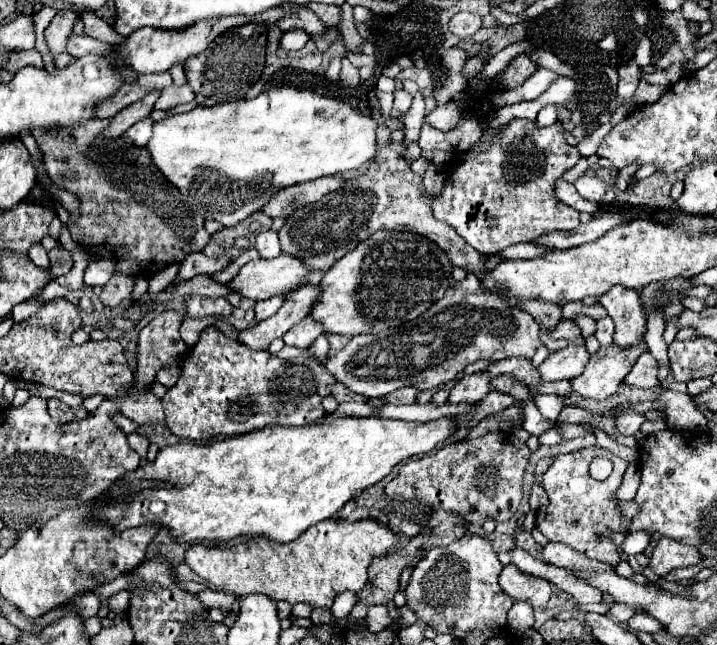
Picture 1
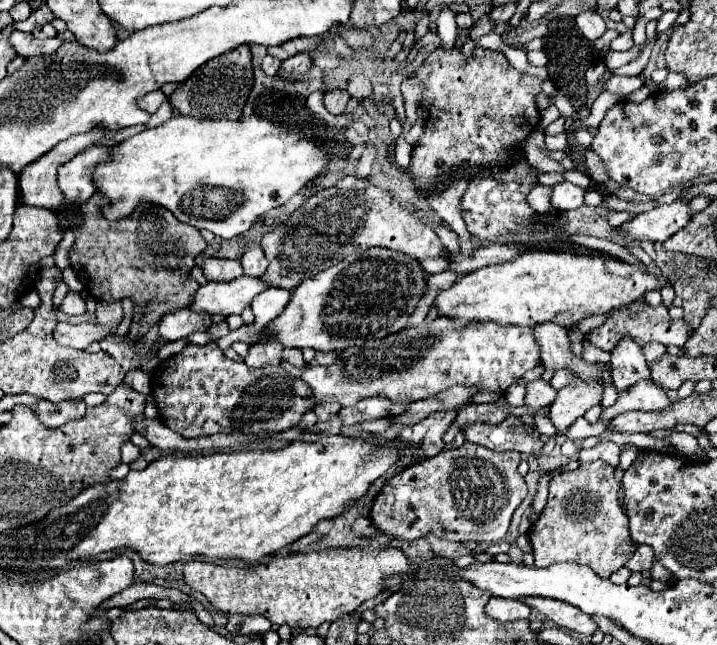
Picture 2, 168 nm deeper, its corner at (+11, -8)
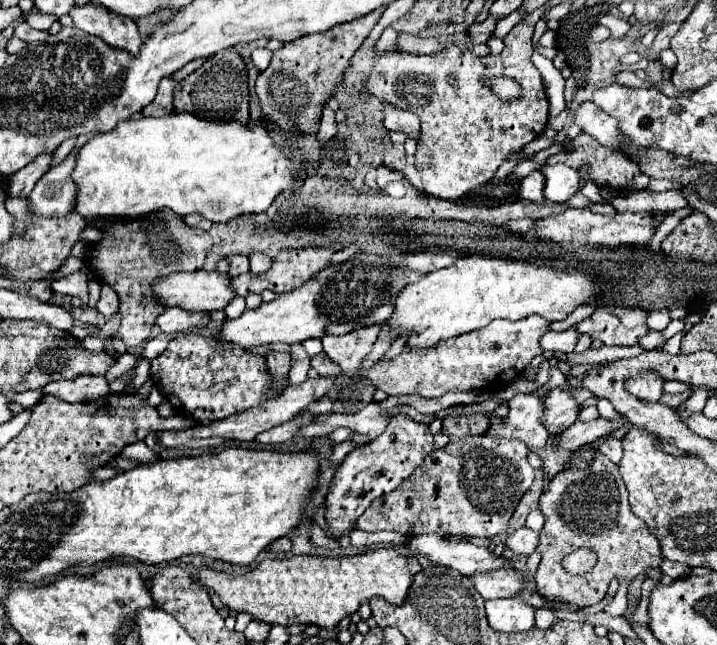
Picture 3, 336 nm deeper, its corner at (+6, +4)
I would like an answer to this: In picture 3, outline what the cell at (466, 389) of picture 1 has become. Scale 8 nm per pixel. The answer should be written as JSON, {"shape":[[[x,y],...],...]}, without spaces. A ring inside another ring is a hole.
{"shape":[[[407,414],[393,416],[381,436],[349,452],[341,462],[325,502],[327,506],[325,520],[329,524],[329,534],[339,536],[341,532],[347,532],[377,496],[393,492],[405,478],[409,478],[423,464],[423,460],[431,452],[433,452],[433,434],[429,430],[429,424],[415,422]]]}

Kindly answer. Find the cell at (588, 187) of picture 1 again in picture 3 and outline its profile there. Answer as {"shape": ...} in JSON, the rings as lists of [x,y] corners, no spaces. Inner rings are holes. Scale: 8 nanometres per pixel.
{"shape":[[[545,164],[541,170],[545,174],[545,198],[549,202],[567,202],[573,194],[581,190],[581,174],[565,164]]]}

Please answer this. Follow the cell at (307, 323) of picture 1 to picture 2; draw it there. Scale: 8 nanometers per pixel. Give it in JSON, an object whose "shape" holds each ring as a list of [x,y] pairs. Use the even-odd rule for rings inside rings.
{"shape":[[[284,348],[282,358],[284,358],[286,362],[298,366],[298,368],[304,368],[304,364],[306,364],[306,362],[302,360],[302,350],[296,350],[296,348]]]}

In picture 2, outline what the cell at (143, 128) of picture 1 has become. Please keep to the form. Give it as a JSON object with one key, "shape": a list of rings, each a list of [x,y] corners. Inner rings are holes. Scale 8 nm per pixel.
{"shape":[[[92,146],[86,148],[84,152],[78,152],[72,160],[68,160],[68,164],[60,166],[58,184],[60,190],[64,192],[64,204],[60,206],[60,210],[66,210],[70,206],[80,206],[94,194],[92,172],[98,162],[108,158],[110,158],[110,148]]]}

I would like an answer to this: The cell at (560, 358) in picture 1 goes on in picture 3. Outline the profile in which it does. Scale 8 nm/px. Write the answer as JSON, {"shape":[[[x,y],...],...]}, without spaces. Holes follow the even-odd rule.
{"shape":[[[517,394],[507,400],[507,404],[507,418],[499,420],[497,416],[491,416],[489,436],[519,438],[525,440],[531,450],[543,448],[549,440],[549,432],[545,432],[545,426],[541,424],[543,398],[537,394]]]}

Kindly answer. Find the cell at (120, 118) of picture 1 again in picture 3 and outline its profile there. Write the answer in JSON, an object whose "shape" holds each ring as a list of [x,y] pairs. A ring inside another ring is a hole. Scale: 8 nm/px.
{"shape":[[[45,152],[41,156],[37,156],[33,162],[29,162],[25,168],[21,168],[19,172],[15,172],[9,180],[7,186],[7,194],[9,196],[19,196],[19,198],[27,198],[33,190],[33,186],[49,172],[51,168],[51,160],[55,156],[53,152]]]}

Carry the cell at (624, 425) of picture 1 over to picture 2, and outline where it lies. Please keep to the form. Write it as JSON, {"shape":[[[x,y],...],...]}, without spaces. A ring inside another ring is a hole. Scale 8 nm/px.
{"shape":[[[602,440],[592,450],[582,450],[580,452],[580,462],[594,462],[594,460],[604,460],[606,464],[616,468],[618,462],[620,462],[620,448],[618,448],[618,444]]]}

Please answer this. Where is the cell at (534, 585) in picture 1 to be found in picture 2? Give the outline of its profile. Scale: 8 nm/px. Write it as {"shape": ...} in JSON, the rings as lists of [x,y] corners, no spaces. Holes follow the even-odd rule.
{"shape":[[[490,598],[486,604],[486,616],[496,622],[514,622],[530,616],[530,608],[518,600],[504,600],[504,598]]]}

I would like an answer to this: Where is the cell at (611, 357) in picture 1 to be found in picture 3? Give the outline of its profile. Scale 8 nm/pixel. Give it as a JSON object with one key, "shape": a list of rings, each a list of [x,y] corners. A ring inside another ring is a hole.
{"shape":[[[565,386],[553,388],[549,396],[545,396],[543,406],[545,406],[545,412],[541,422],[553,436],[559,436],[563,430],[567,430],[577,420],[577,414],[579,414],[579,402]]]}

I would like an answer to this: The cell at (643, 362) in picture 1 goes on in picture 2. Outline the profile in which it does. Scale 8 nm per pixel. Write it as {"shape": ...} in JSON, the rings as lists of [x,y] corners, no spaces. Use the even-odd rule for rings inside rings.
{"shape":[[[642,380],[638,384],[634,384],[628,392],[620,394],[616,404],[610,408],[604,408],[604,412],[600,414],[600,420],[612,420],[614,416],[618,416],[620,412],[628,412],[628,410],[644,410],[644,412],[664,412],[672,406],[672,402],[668,400],[666,392],[662,388],[658,388],[654,382],[650,380]]]}

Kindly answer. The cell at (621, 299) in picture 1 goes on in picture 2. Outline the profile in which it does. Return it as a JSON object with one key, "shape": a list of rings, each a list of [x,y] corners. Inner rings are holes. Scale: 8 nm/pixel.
{"shape":[[[624,338],[612,350],[610,376],[618,392],[626,392],[628,388],[632,388],[632,384],[640,380],[650,380],[650,368],[644,360],[642,348],[634,340]]]}

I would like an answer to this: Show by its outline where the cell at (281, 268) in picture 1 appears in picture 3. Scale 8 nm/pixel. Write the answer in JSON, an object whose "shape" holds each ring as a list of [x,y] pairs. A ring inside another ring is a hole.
{"shape":[[[197,270],[197,272],[179,272],[179,274],[171,274],[165,276],[161,280],[155,282],[153,292],[157,292],[157,298],[165,304],[165,306],[177,306],[177,308],[185,308],[185,310],[195,310],[195,312],[211,312],[211,310],[223,310],[231,298],[237,296],[235,288],[231,286],[231,276],[229,274],[221,274],[221,272],[205,272],[205,270]]]}

